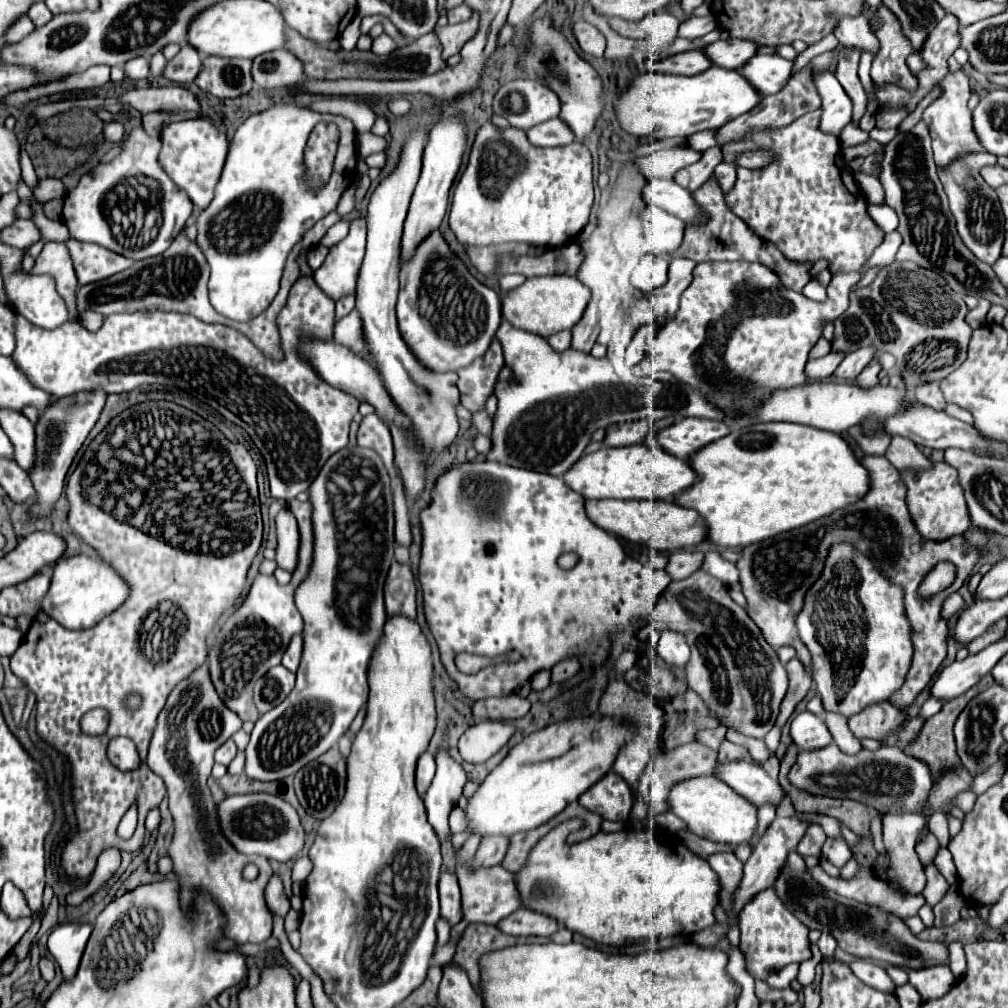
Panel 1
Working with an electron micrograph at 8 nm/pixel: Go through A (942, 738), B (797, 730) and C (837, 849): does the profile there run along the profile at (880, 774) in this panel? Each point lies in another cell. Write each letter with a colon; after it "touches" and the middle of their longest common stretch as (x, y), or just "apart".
A: touches (921, 760)
B: touches (815, 749)
C: apart

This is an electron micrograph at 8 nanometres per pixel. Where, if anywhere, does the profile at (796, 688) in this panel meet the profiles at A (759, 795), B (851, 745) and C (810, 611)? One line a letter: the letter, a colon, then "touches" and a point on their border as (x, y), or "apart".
A: apart
B: apart
C: touches (812, 680)

